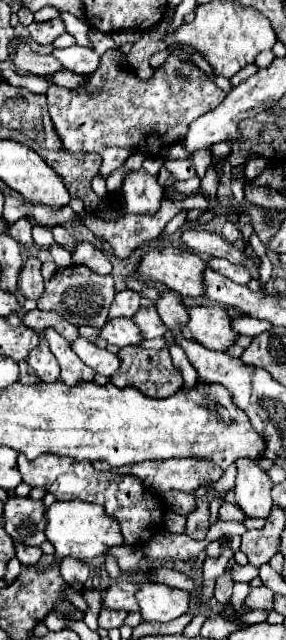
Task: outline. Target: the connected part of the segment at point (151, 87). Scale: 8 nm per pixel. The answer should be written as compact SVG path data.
M108 49L100 57L100 67L78 89L66 89L56 83L48 87L50 119L64 149L70 153L100 153L104 159L102 177L108 177L134 153L160 155L174 141L184 141L190 123L216 109L226 97L200 67L176 55L168 55L164 65L154 69L154 75L146 81L118 61L122 55L120 49Z

